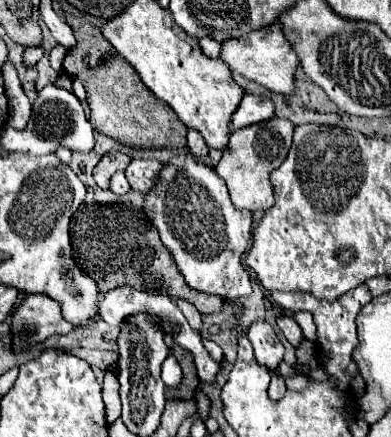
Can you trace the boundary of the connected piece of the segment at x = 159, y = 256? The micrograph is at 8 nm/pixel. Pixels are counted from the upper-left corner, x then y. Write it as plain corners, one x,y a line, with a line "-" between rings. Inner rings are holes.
107,204
99,210
91,210
91,216
81,214
81,210
71,220
71,246
73,260
89,278
97,282
99,292
109,292
115,286
133,286
137,290
147,290
151,294
169,294
173,298
185,298
201,314
221,312
225,302
221,296
209,296
193,290
185,284
183,274
175,268
175,260
167,246
163,246
159,232
147,222
141,208
131,204
-
147,240
147,248
145,242

